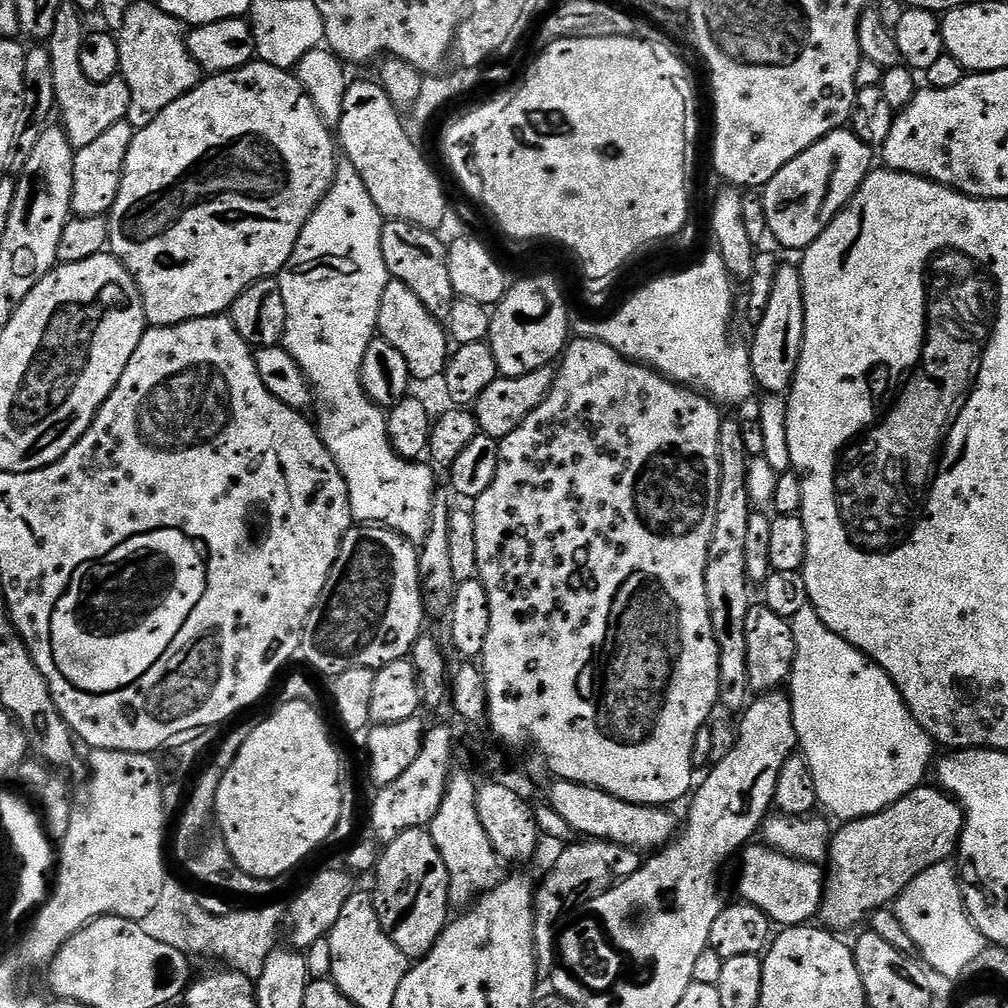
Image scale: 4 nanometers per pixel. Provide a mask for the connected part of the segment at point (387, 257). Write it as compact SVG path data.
M388 220L382 230L382 258L393 280L410 286L410 290L430 310L437 320L447 321L454 302L458 298L454 282L450 282L450 266L445 241L440 241L435 231L419 228L401 220Z

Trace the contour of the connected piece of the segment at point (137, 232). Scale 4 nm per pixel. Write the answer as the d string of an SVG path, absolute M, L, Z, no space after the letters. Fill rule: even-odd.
M259 58L234 72L221 72L201 79L194 91L170 102L170 106L166 106L166 110L162 110L162 114L158 114L158 118L154 118L150 126L139 129L133 135L130 150L126 154L124 177L108 220L108 235L111 255L115 256L136 280L149 325L153 328L165 328L187 320L227 313L232 303L251 284L279 277L294 254L294 246L306 222L332 189L338 167L336 152L338 156L337 137L330 125L320 117L310 94L304 89L304 83L291 71L279 69L278 66L270 65Z

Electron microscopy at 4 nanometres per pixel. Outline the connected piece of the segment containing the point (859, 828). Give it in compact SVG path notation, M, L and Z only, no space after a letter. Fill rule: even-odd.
M928 787L916 788L881 812L847 821L841 827L844 829L833 835L826 861L824 901L818 913L823 927L840 930L836 928L865 923L873 912L896 901L918 874L957 855L964 809L943 788Z

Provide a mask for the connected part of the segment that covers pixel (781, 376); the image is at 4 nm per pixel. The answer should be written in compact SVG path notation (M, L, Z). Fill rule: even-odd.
M781 263L773 280L773 289L760 325L754 328L756 337L750 340L752 378L768 394L784 394L792 387L798 370L798 358L804 341L804 283L795 263Z

